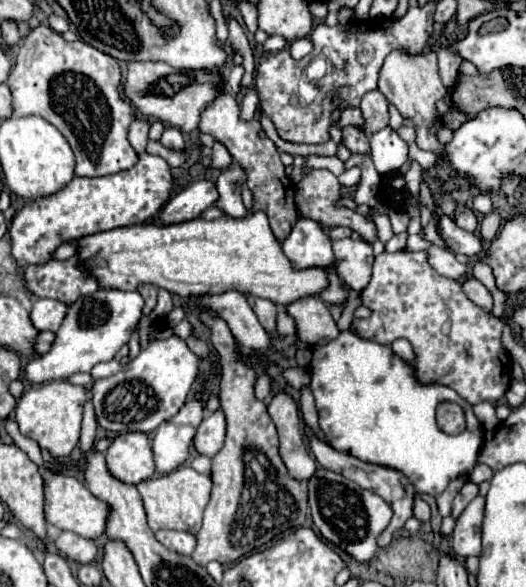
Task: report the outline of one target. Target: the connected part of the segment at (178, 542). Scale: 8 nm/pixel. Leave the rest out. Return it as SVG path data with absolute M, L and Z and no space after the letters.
M157 530L157 540L167 546L169 550L189 556L195 550L195 536L191 532L179 532L179 530Z

